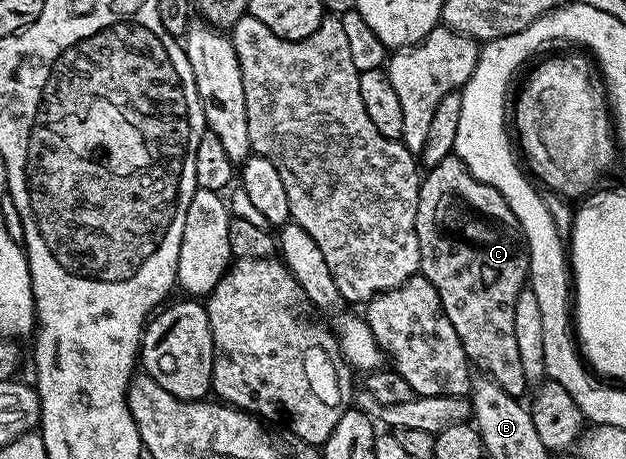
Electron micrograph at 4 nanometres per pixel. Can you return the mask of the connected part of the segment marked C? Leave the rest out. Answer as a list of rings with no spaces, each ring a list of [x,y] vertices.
[[[454,155],[443,159],[443,163],[439,163],[434,169],[430,169],[424,174],[421,190],[419,191],[415,227],[417,228],[419,247],[421,248],[420,276],[427,278],[431,283],[431,287],[435,287],[443,311],[447,315],[447,319],[451,319],[451,327],[455,327],[455,335],[459,335],[459,339],[463,343],[463,351],[468,355],[470,362],[476,368],[478,365],[481,368],[478,370],[484,376],[489,377],[495,383],[499,383],[499,387],[503,387],[503,391],[507,391],[507,395],[518,399],[524,398],[527,382],[523,375],[523,367],[519,364],[519,346],[515,343],[515,301],[519,299],[519,291],[526,288],[529,280],[529,242],[525,240],[519,219],[515,219],[511,207],[507,207],[507,199],[503,199],[503,195],[495,187],[475,179],[468,167]]]

